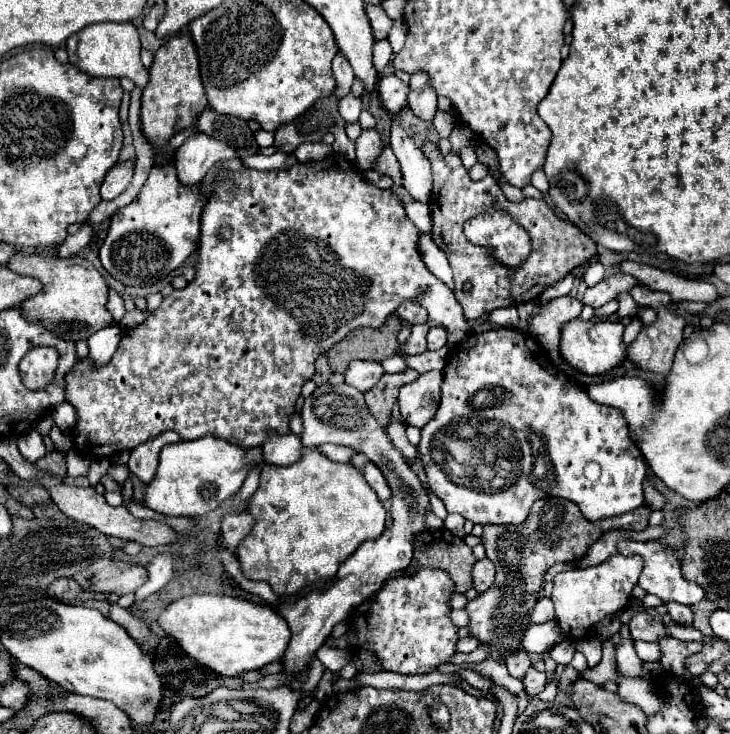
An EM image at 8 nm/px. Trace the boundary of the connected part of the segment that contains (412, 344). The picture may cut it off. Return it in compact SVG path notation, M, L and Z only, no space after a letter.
M413 325L411 327L411 337L407 339L405 347L401 349L401 353L407 355L421 355L427 351L427 333L429 333L429 325Z

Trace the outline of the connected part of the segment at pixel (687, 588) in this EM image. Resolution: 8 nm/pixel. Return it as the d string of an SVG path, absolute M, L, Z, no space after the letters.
M619 541L619 553L621 555L639 555L643 559L643 571L639 575L639 587L647 593L657 595L661 601L677 601L683 605L695 605L705 597L705 591L701 591L701 587L697 587L695 583L689 583L681 577L679 571L679 557L669 551L663 549L657 543L637 543L637 541Z

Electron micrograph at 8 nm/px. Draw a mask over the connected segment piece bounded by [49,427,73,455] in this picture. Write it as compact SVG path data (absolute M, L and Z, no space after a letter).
M53 427L51 433L49 433L49 437L51 437L51 441L55 443L55 449L57 449L59 453L65 455L67 451L73 449L73 439L67 437L67 435L63 435L63 433L59 431L59 427Z

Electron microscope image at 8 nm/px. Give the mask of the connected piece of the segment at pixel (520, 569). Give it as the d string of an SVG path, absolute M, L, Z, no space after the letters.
M541 497L533 503L527 519L519 525L483 525L481 543L487 551L487 559L495 563L497 575L493 585L471 599L465 607L469 615L469 635L477 637L481 645L489 645L495 655L515 655L521 651L521 641L527 625L531 623L531 611L537 603L543 587L543 577L555 563L575 563L585 551L599 539L601 533L611 529L643 531L647 527L649 507L619 517L605 517L589 521L581 515L577 503L561 497Z

